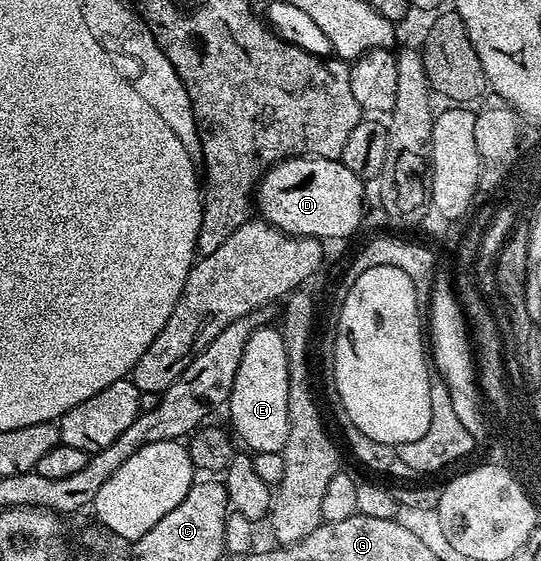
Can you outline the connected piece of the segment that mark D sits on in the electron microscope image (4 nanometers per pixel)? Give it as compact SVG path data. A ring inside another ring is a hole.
M295 157L275 163L262 176L256 187L256 211L265 222L289 235L308 235L312 239L342 239L350 235L362 223L362 187L363 180L352 173L337 159L316 159L313 157Z

